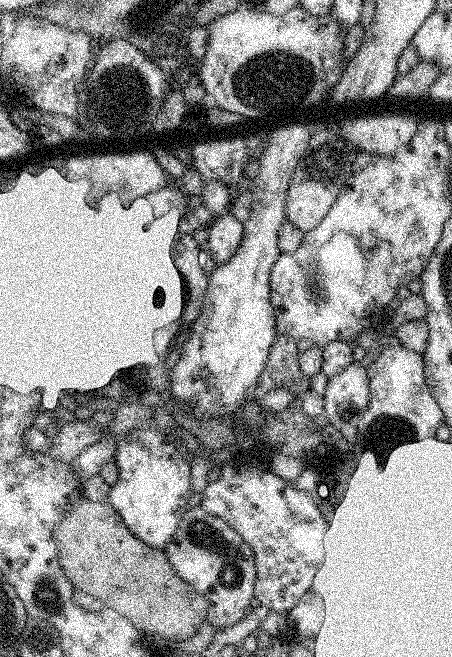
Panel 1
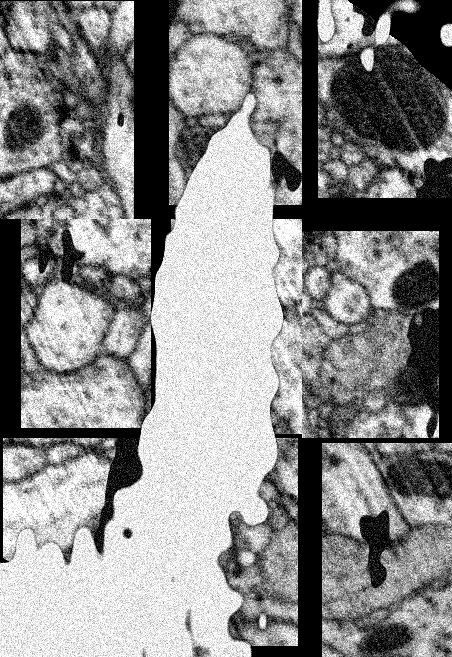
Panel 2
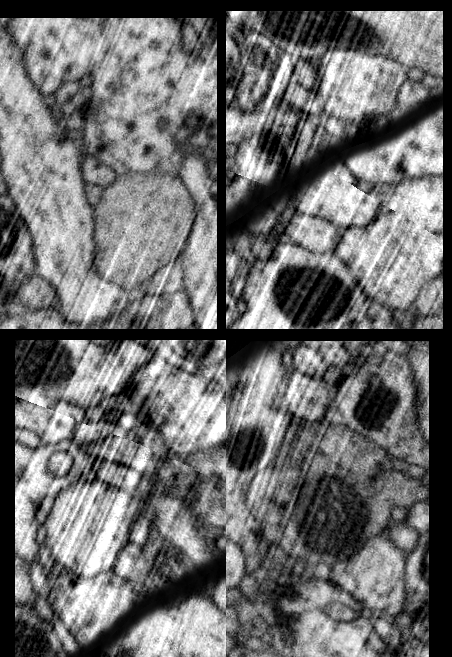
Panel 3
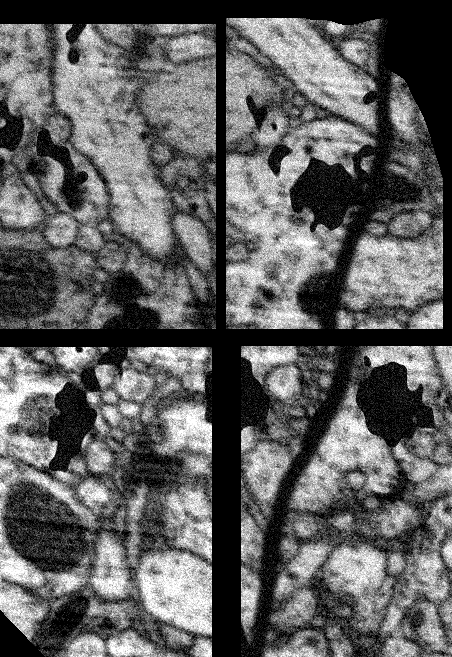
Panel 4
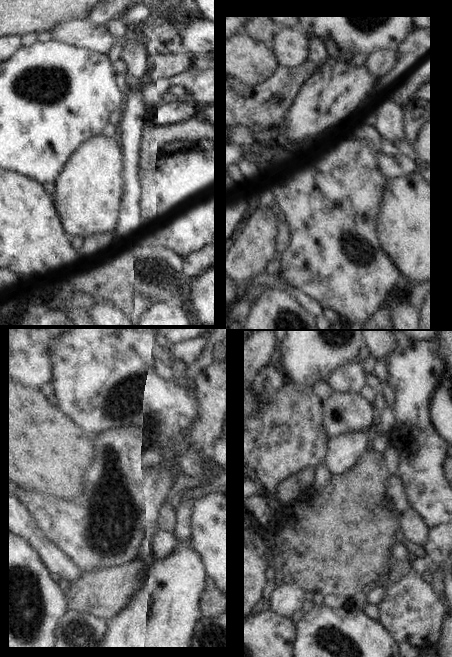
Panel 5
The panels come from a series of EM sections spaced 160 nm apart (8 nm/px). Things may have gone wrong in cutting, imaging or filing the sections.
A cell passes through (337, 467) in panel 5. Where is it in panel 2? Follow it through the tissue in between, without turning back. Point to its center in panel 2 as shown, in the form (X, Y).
(348, 302)

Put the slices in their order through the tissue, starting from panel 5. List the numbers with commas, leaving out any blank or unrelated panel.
5, 4, 3, 2, 1

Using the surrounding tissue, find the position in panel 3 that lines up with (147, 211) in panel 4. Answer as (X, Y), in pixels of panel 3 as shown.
(33, 171)

